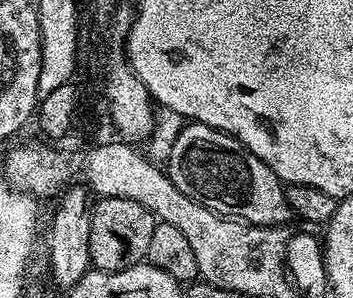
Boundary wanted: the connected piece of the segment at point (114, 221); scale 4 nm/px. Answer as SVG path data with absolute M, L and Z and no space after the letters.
M100 197L93 204L90 219L90 255L92 265L107 273L141 264L148 256L150 235L154 235L157 220L142 203L121 197Z

